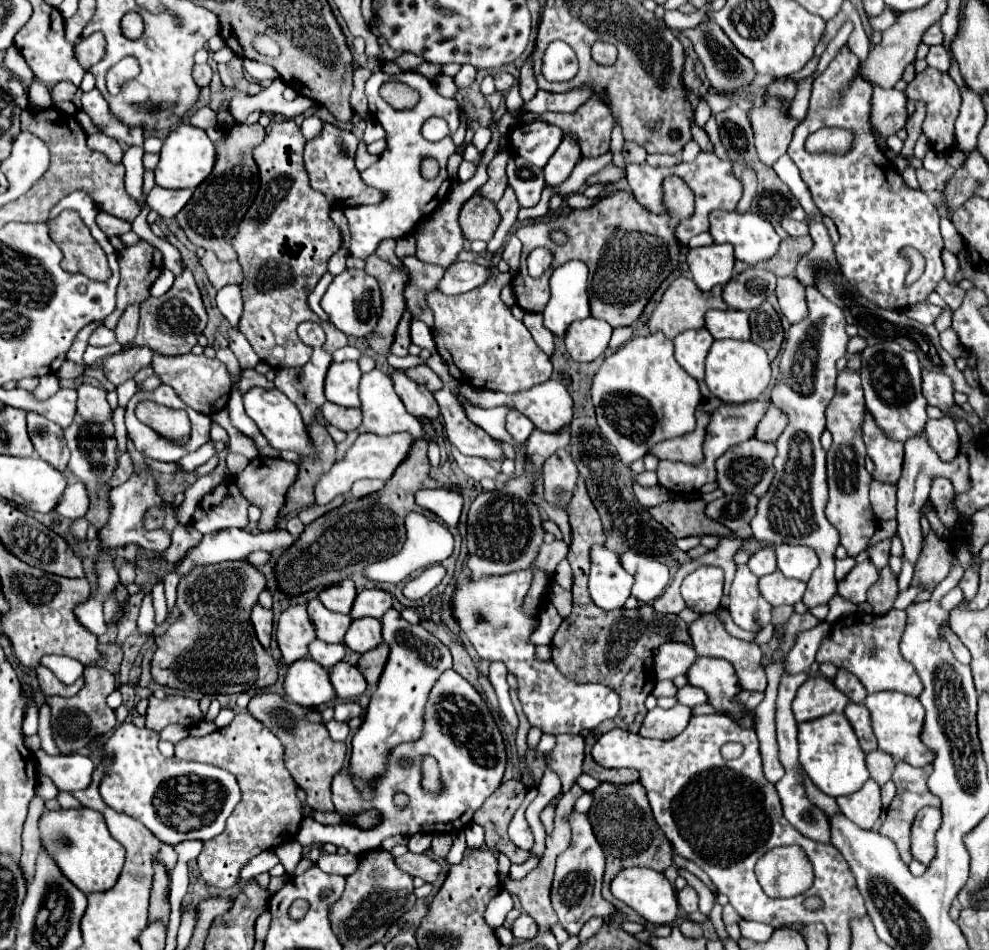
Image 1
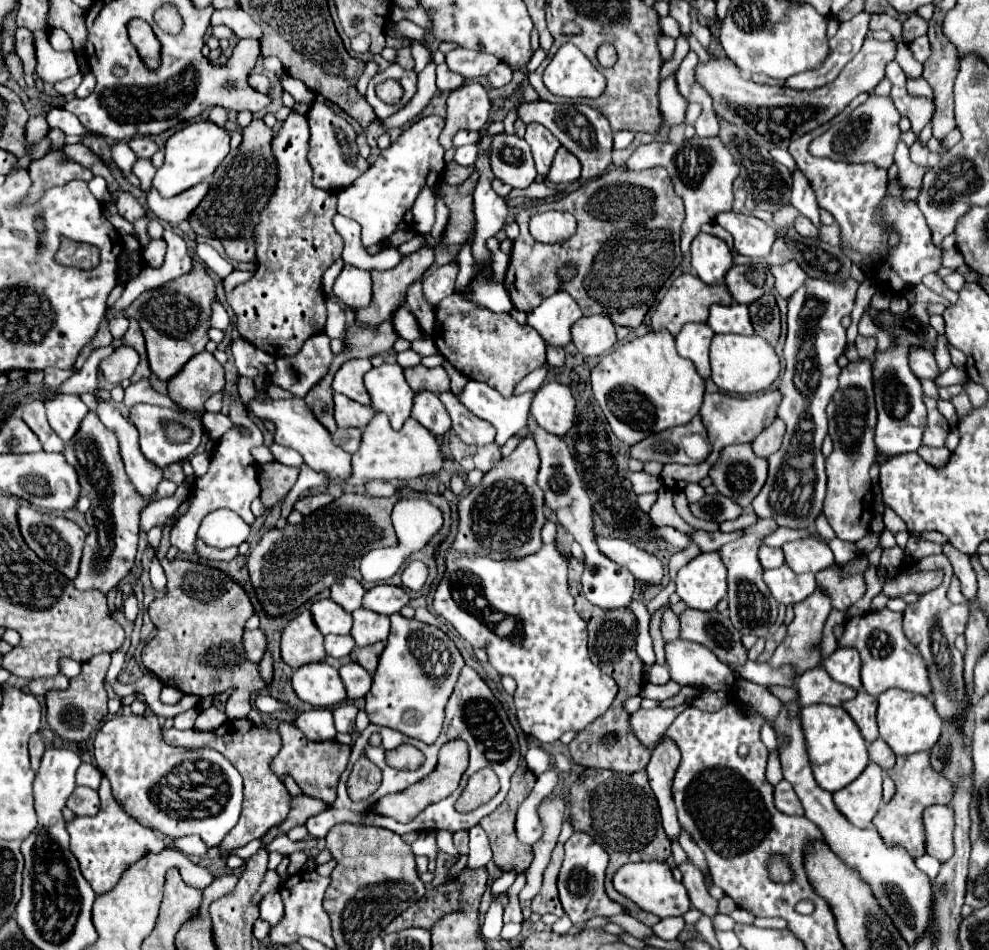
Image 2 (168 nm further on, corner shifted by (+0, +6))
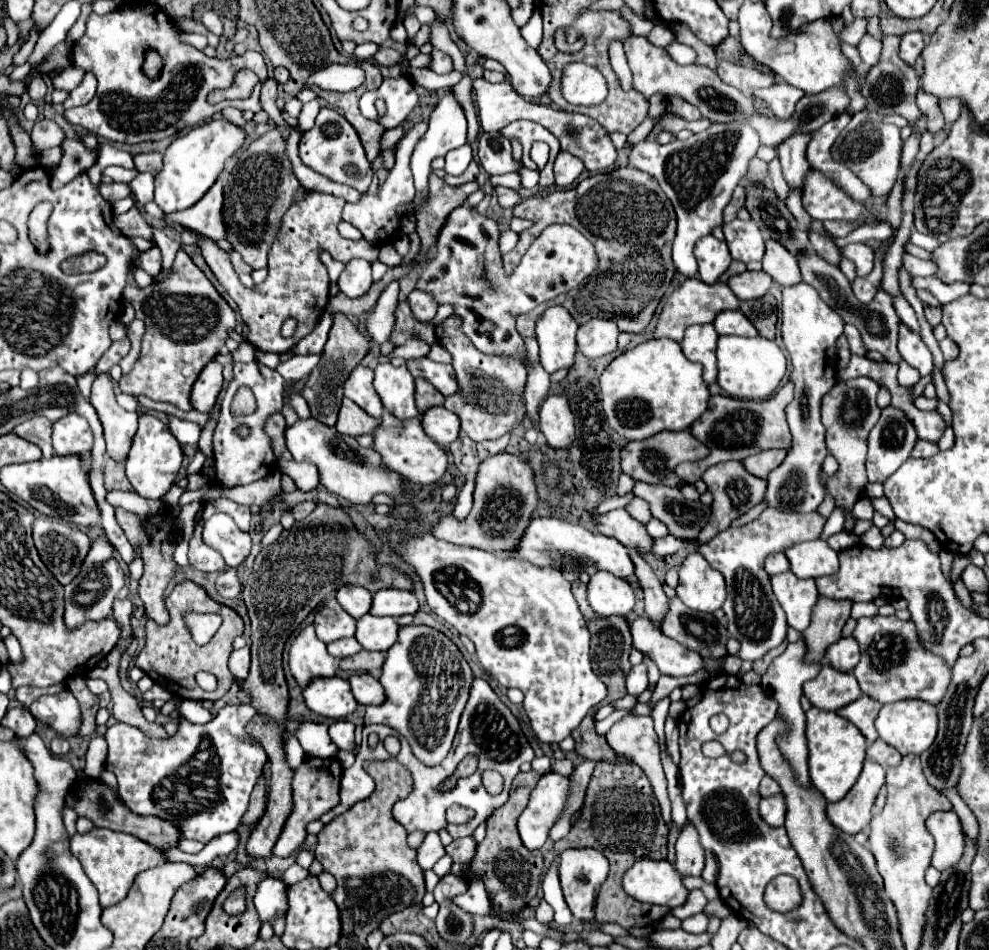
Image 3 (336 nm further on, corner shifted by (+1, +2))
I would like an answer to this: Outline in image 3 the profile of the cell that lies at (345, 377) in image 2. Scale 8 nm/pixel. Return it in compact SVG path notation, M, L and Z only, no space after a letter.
M356 366L344 384L344 396L350 398L352 402L356 402L370 416L380 418L384 412L384 406L372 386L372 376L374 376L374 372L370 368Z

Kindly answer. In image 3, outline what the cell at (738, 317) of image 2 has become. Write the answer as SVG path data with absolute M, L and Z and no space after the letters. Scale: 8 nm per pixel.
M740 310L734 312L720 312L714 320L716 332L722 334L736 334L736 336L756 336L758 330L744 318Z

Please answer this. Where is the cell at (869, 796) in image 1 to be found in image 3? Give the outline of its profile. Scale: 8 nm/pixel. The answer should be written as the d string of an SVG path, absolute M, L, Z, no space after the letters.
M866 758L860 778L850 788L850 792L834 804L828 804L826 814L830 822L844 830L846 834L858 834L864 830L872 818L872 806L878 796L878 790L884 784L884 766Z

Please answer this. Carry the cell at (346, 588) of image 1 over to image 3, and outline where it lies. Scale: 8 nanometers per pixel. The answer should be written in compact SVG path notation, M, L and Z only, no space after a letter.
M354 584L342 586L338 590L336 598L342 604L342 608L346 608L346 612L356 620L362 618L364 614L368 614L372 608L372 594L366 588L360 588Z

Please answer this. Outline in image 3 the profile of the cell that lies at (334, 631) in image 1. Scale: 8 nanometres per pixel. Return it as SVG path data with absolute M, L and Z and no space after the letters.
M330 594L318 608L316 608L316 618L314 618L314 628L316 636L330 644L334 640L354 636L356 632L356 620L338 604L334 594Z

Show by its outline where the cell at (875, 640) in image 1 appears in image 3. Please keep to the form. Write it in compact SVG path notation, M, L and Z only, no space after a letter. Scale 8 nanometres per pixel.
M896 616L860 618L852 636L860 644L862 652L862 658L854 668L854 676L864 694L880 704L916 698L936 706L944 698L952 680L952 670L942 656L922 646L914 622L902 622Z

